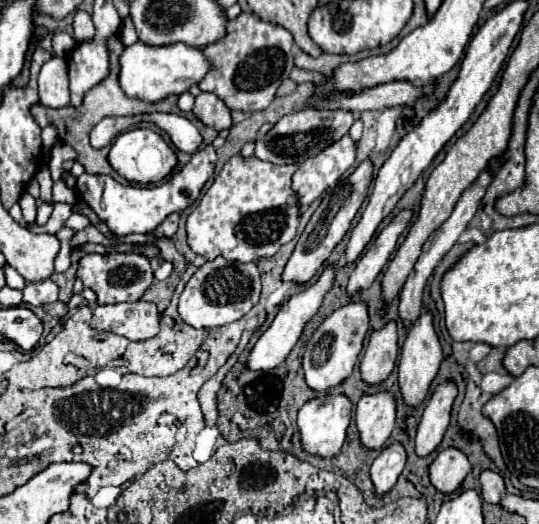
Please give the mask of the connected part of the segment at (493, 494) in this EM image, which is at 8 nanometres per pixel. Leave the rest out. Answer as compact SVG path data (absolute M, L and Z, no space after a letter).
M483 471L481 473L481 497L487 501L487 503L493 503L493 505L499 505L501 503L501 497L505 497L505 481L499 473L495 471Z

